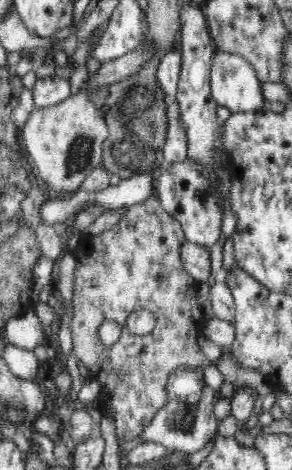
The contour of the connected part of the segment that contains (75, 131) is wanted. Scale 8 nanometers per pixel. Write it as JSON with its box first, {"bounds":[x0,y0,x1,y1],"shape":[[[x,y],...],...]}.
{"bounds":[19,89,108,196],"shape":[[[78,89],[56,106],[34,108],[19,136],[39,181],[52,189],[52,194],[68,196],[81,188],[92,171],[102,167],[102,147],[108,134],[98,108],[88,99],[85,89]]]}

